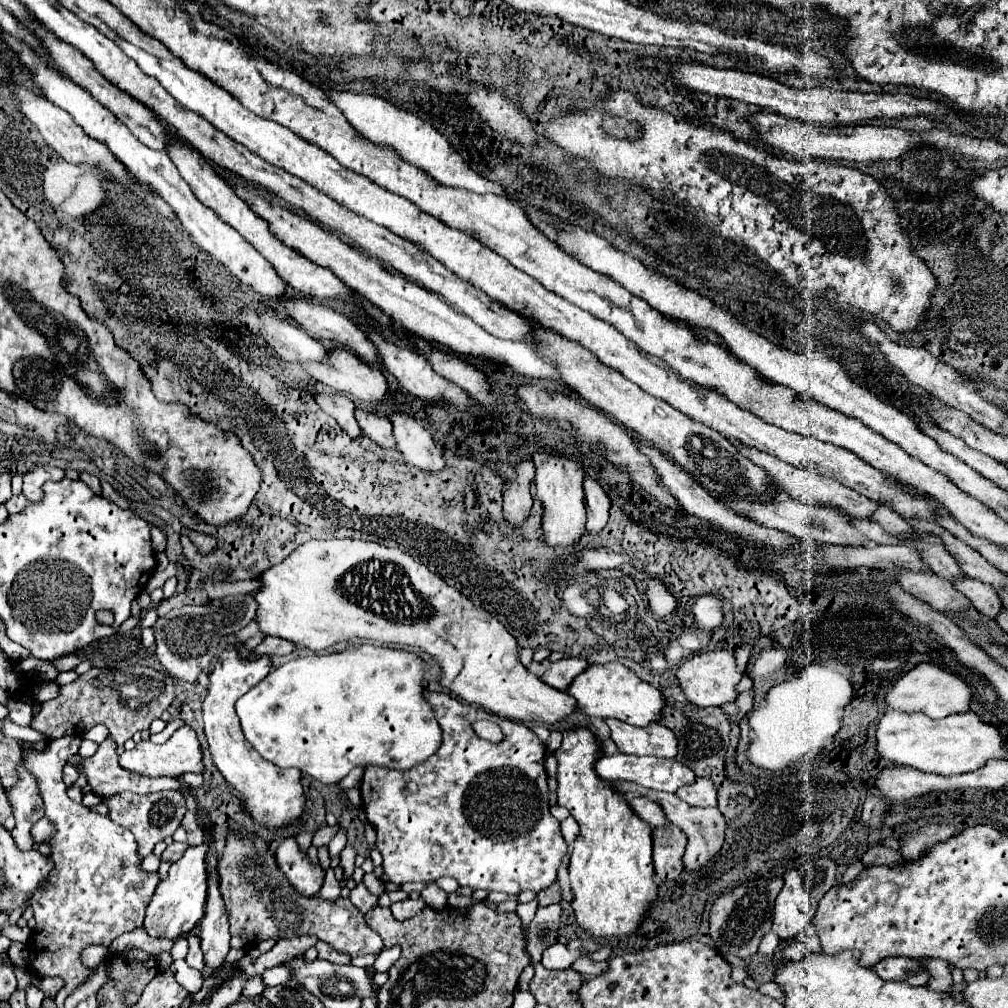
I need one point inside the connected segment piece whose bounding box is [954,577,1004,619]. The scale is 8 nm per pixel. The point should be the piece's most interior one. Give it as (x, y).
(983, 596)

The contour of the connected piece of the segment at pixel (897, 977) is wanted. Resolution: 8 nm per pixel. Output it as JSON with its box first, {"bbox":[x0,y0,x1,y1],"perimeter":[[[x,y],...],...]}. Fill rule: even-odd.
{"bbox":[874,957,930,985],"perimeter":[[[886,957],[874,965],[874,971],[886,981],[906,981],[910,985],[928,985],[930,973],[918,959]]]}

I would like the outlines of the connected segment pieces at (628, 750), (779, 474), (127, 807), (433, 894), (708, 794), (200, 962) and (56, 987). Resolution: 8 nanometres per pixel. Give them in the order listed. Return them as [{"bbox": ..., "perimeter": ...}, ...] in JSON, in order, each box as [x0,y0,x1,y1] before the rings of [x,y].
[{"bbox":[606,719,678,757],"perimeter":[[[606,719],[606,723],[620,753],[654,757],[676,757],[678,753],[674,731],[660,723],[652,723],[650,727],[632,727],[618,719]]]},{"bbox":[732,441,880,519],"perimeter":[[[732,441],[732,443],[734,443],[734,447],[736,447],[744,457],[748,457],[748,459],[754,461],[756,465],[760,465],[760,467],[774,479],[774,483],[780,487],[780,491],[782,491],[784,495],[792,497],[792,499],[798,499],[798,501],[804,501],[804,503],[810,501],[810,499],[814,499],[814,501],[818,501],[820,505],[836,505],[836,507],[840,507],[842,511],[846,511],[850,517],[860,517],[860,519],[870,519],[870,517],[874,515],[874,511],[878,509],[878,505],[880,505],[880,503],[874,503],[874,501],[870,501],[870,499],[866,499],[864,495],[858,495],[856,491],[844,487],[844,485],[838,483],[836,479],[824,477],[824,475],[820,475],[820,473],[816,473],[816,471],[810,471],[810,469],[792,467],[792,465],[788,465],[788,463],[784,463],[784,461],[780,461],[780,459],[764,453],[764,451],[750,449],[750,447],[746,447],[746,445],[738,443],[738,441]]]},{"bbox":[104,791,186,859],"perimeter":[[[162,791],[162,793],[148,793],[148,795],[134,795],[134,793],[120,793],[110,799],[104,799],[104,803],[110,807],[108,817],[114,823],[120,823],[128,831],[134,833],[138,841],[138,855],[144,859],[158,841],[164,841],[166,837],[172,837],[176,827],[180,825],[184,813],[186,813],[186,803],[184,803],[184,793],[182,791]]]},{"bbox":[420,883,448,909],"perimeter":[[[430,883],[428,887],[424,887],[420,891],[422,899],[426,901],[426,905],[434,907],[434,909],[444,909],[448,905],[448,899],[446,899],[446,893],[436,885],[436,883]]]},{"bbox":[676,777,718,807],"perimeter":[[[698,777],[692,785],[680,787],[676,793],[680,799],[684,799],[686,803],[696,805],[696,807],[714,807],[718,803],[718,799],[716,799],[718,789],[710,779]]]},{"bbox":[186,935,204,971],"perimeter":[[[188,935],[186,937],[190,943],[188,955],[186,955],[186,963],[198,971],[204,971],[204,957],[202,957],[202,949],[200,949],[200,939],[198,935]]]},{"bbox":[38,977,64,999],"perimeter":[[[46,977],[46,979],[40,981],[40,987],[38,987],[38,989],[40,989],[46,997],[54,999],[56,993],[58,993],[62,987],[64,987],[64,981],[62,981],[62,979],[58,979],[58,977]]]}]

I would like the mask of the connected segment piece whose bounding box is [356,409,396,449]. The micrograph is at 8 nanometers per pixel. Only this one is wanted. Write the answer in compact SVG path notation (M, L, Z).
M356 409L356 419L360 429L378 445L386 449L396 449L396 441L392 437L392 423L388 417L378 413L366 413L362 409Z

